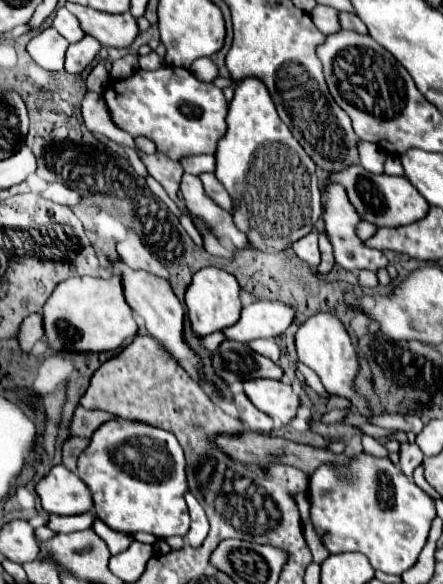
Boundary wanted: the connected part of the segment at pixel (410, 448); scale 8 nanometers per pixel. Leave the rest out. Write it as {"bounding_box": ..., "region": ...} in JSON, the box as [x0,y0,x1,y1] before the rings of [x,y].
{"bounding_box":[399,442,423,478],"region":[[[405,442],[401,444],[401,452],[399,452],[401,460],[399,460],[399,468],[403,470],[403,474],[407,478],[413,476],[413,470],[423,462],[423,452],[415,442]]]}

